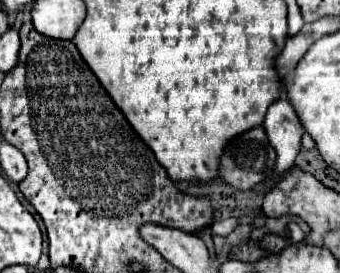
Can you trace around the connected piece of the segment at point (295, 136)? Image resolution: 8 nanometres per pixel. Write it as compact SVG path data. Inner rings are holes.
M277 100L269 106L263 128L269 136L271 146L277 150L277 166L273 172L273 178L265 180L265 184L259 184L257 188L269 186L275 182L275 178L289 170L295 162L295 156L301 150L301 136L305 132L303 124L299 122L297 112L289 104L289 100Z

